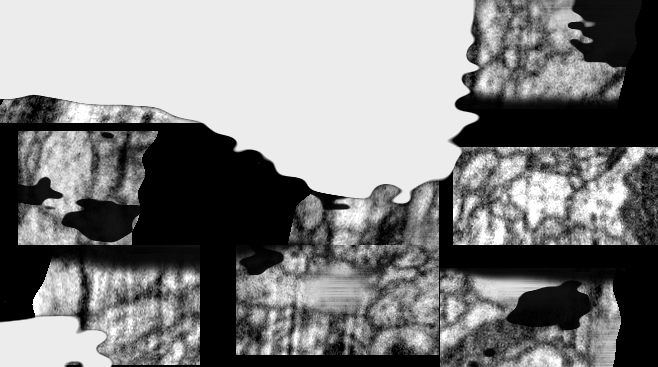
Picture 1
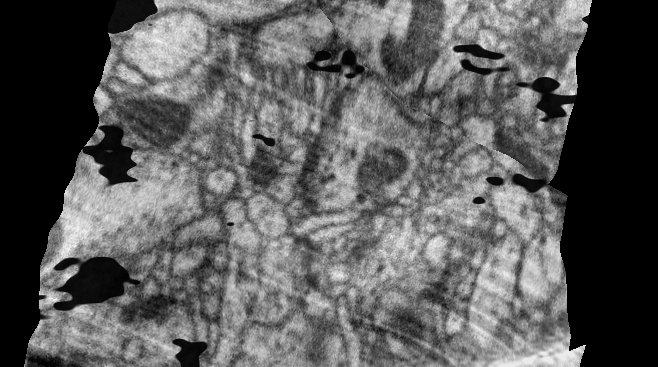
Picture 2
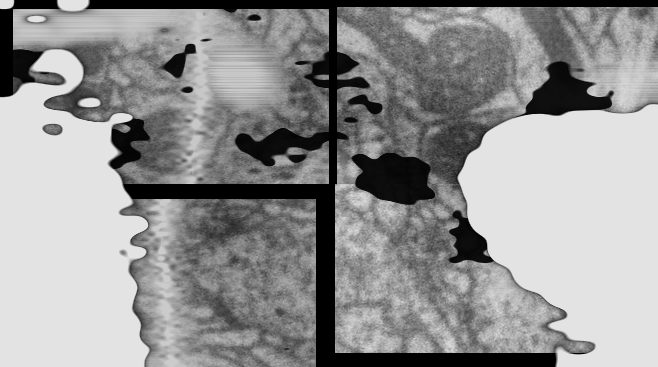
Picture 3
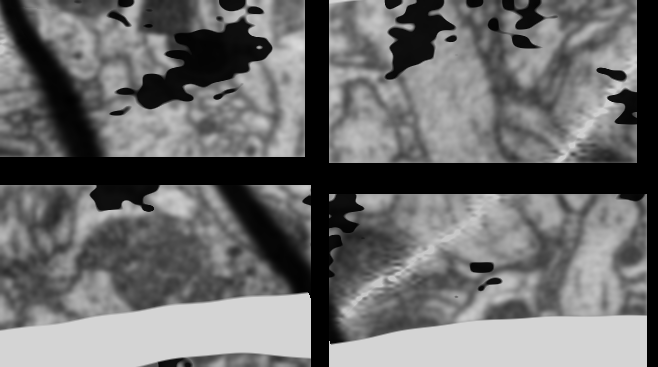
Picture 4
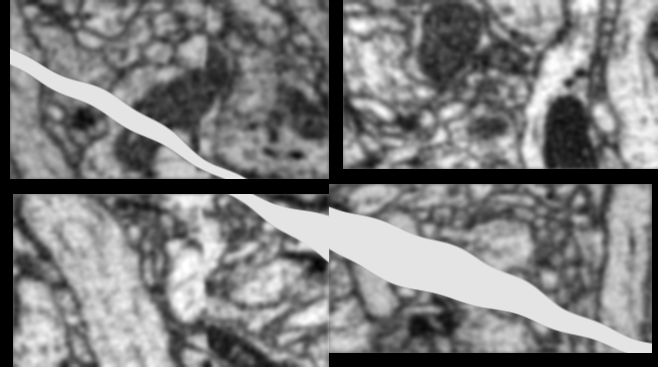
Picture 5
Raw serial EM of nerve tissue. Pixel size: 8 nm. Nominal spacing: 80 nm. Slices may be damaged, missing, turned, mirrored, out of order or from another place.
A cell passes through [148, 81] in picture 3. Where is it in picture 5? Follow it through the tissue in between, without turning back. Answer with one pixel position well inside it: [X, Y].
[127, 50]

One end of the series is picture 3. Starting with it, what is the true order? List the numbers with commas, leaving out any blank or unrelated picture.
3, 1, 4, 5, 2

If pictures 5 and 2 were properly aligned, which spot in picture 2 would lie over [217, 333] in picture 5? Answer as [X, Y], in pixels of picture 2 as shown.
[225, 66]

